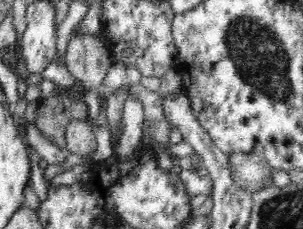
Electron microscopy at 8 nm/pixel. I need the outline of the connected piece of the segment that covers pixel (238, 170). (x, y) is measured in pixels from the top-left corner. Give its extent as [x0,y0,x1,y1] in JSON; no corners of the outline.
[228,153,272,194]

